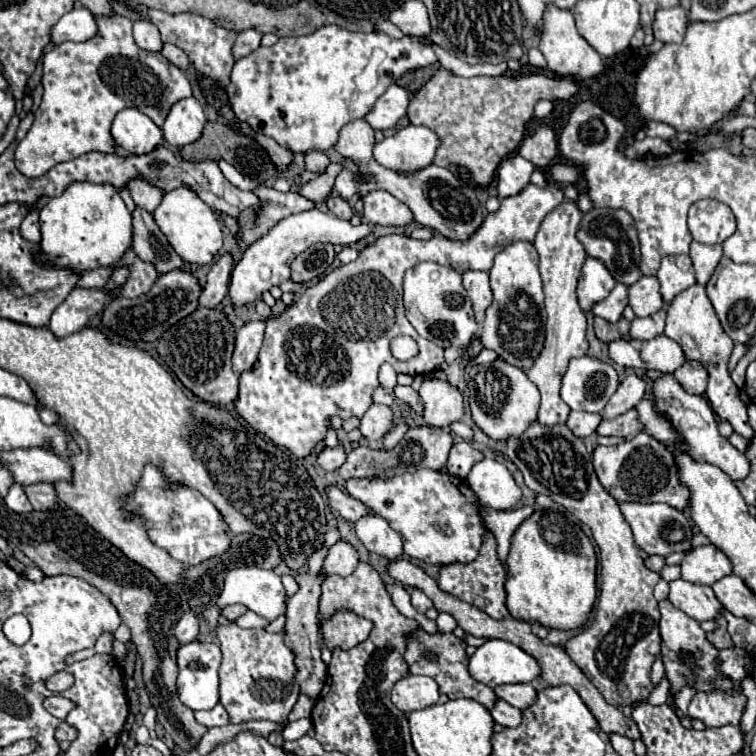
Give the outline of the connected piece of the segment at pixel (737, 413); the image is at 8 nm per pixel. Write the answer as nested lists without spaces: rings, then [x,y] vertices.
[[[695,284],[687,290],[683,290],[667,308],[667,326],[665,326],[665,336],[675,340],[685,358],[687,360],[697,360],[701,362],[703,366],[707,366],[707,374],[709,374],[709,382],[707,382],[707,400],[711,402],[711,408],[715,410],[715,414],[727,422],[733,424],[735,432],[741,434],[743,438],[751,440],[755,436],[753,428],[749,426],[747,422],[747,408],[745,404],[741,404],[739,400],[739,390],[735,386],[735,382],[731,380],[731,374],[729,374],[729,356],[733,352],[733,342],[731,338],[725,334],[709,298],[707,298],[707,292],[705,292],[705,286],[701,284]]]

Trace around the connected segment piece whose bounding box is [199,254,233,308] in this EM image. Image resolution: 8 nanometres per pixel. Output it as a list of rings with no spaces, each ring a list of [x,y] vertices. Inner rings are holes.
[[[231,254],[221,256],[211,272],[207,274],[207,282],[203,286],[203,294],[199,296],[199,306],[205,308],[217,308],[221,304],[221,300],[227,296],[227,286],[229,286],[229,276],[231,276],[231,268],[233,268],[233,260]]]

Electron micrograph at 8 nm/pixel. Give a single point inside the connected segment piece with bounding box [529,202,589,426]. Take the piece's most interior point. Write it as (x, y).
(561, 256)

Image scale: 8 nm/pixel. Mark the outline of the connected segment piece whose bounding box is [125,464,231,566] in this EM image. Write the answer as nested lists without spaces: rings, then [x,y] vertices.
[[[153,464],[145,466],[137,492],[133,498],[127,498],[125,506],[145,520],[147,532],[157,546],[165,548],[173,558],[187,566],[195,566],[211,556],[221,556],[229,548],[231,538],[227,534],[227,524],[221,520],[217,508],[197,490],[185,486],[179,486],[177,490],[169,488],[163,474]]]

